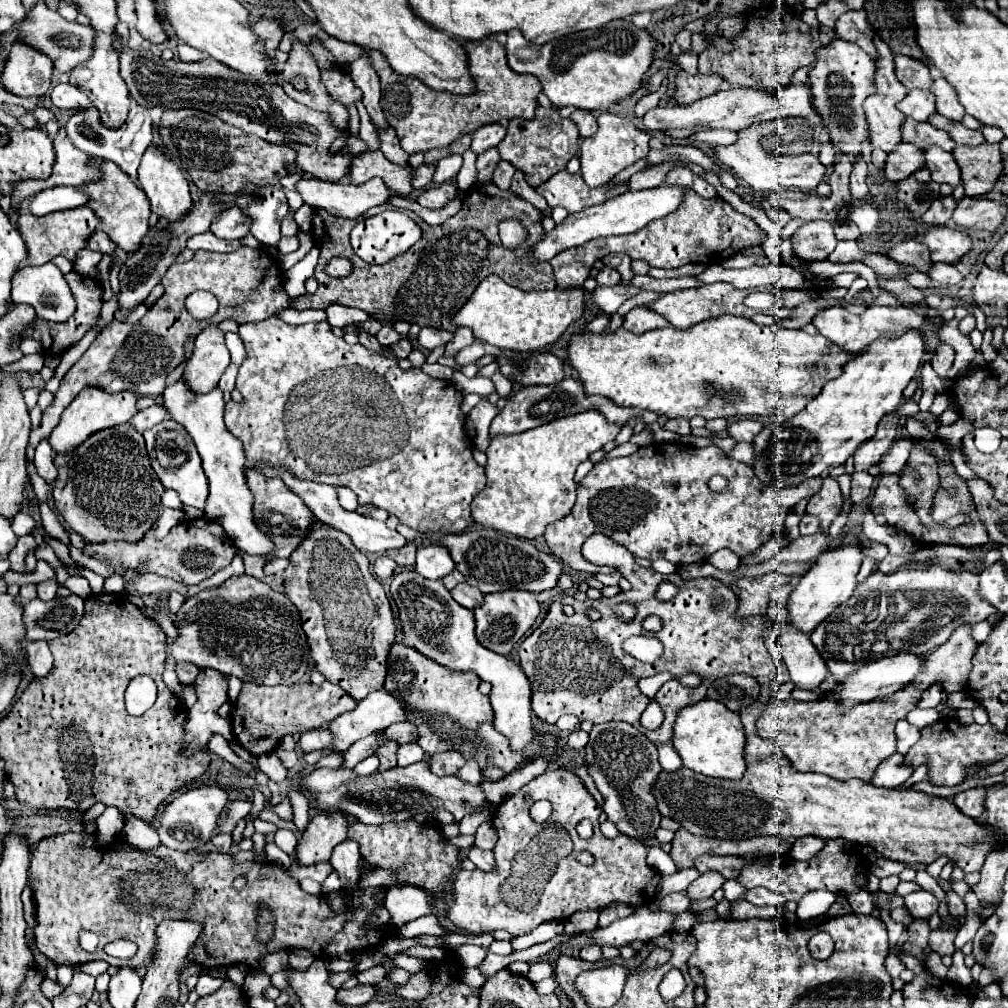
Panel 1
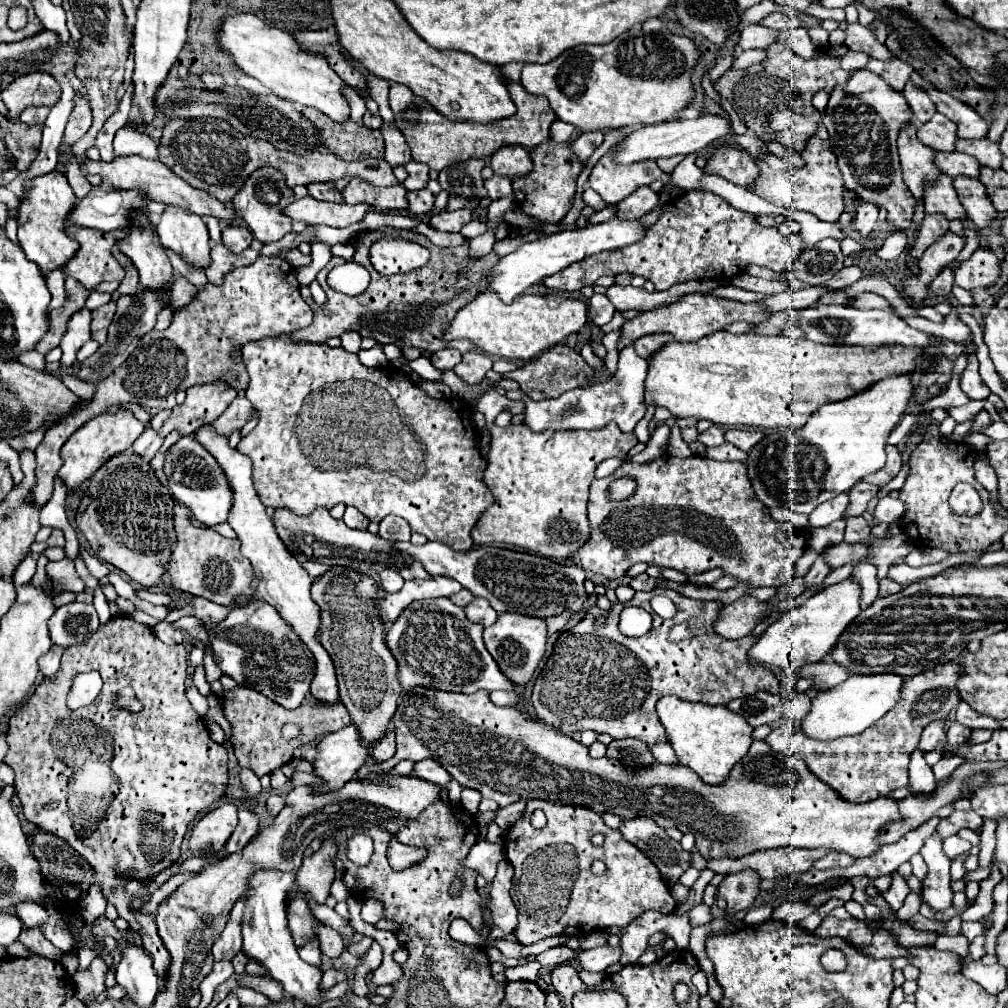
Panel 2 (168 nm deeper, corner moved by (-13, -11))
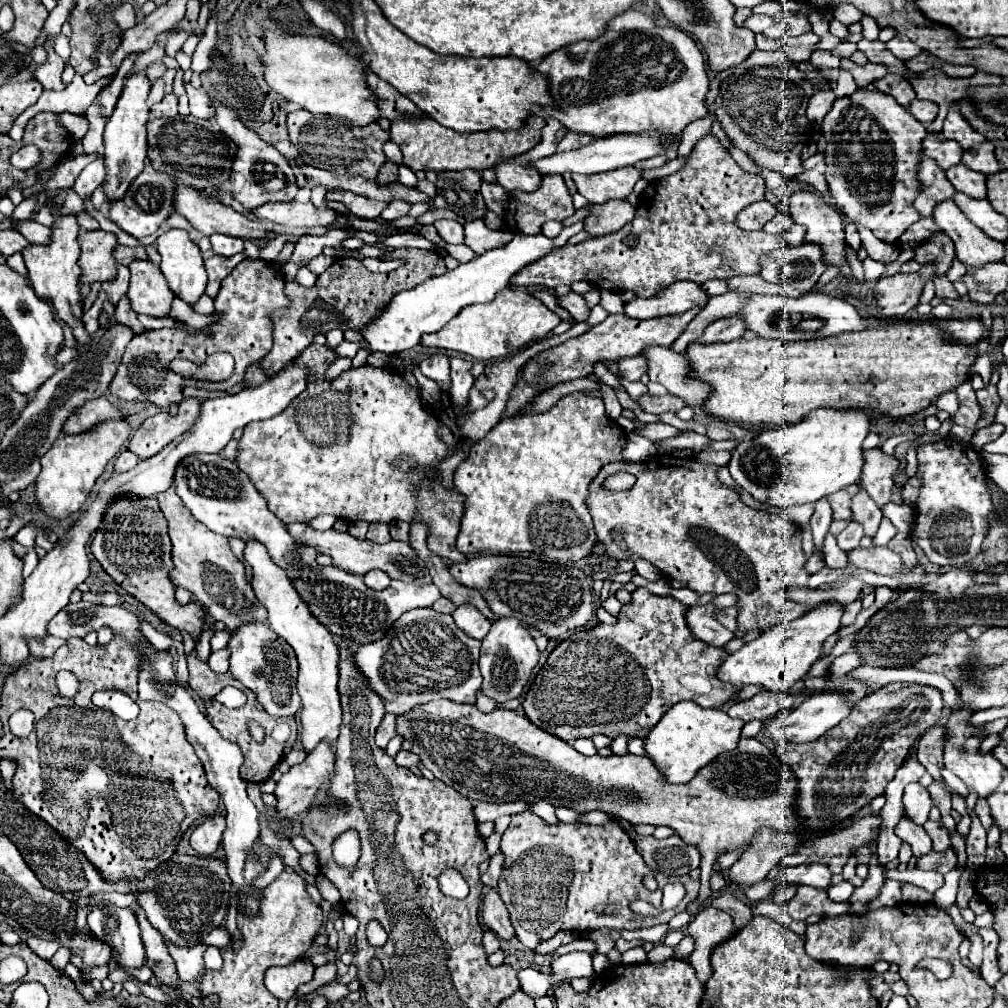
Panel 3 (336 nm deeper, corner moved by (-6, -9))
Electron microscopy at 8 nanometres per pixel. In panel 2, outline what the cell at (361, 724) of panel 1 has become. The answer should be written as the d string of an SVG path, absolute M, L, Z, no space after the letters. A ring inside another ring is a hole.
M354 724L324 736L318 742L318 756L314 760L316 774L324 778L320 790L338 790L356 778L354 774L370 758L372 746L376 746L376 742L364 742Z

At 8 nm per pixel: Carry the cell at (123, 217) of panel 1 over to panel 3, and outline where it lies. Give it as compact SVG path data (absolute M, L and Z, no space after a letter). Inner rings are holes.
M135 260L129 264L131 286L127 298L131 310L137 314L149 314L155 318L169 316L173 294L161 276L161 270L149 260Z

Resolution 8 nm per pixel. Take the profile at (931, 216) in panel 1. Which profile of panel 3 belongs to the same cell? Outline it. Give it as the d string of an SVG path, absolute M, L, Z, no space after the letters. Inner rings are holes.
M923 264L917 274L885 276L875 286L875 314L879 318L903 318L919 304L921 290L933 278L935 266Z

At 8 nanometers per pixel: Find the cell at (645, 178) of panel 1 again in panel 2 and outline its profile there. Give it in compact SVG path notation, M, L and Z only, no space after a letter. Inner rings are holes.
M640 186L640 190L634 190L628 198L624 198L618 204L616 216L624 220L642 218L644 214L654 210L656 204L658 204L658 192L654 192L650 186Z

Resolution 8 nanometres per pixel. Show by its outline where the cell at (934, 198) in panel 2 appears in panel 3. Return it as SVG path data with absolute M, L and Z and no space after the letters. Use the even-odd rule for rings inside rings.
M941 202L933 212L935 222L947 232L947 236L955 242L957 260L965 266L979 268L989 262L1003 262L1005 246L989 236L985 236L977 226L965 220L963 212L955 202Z

